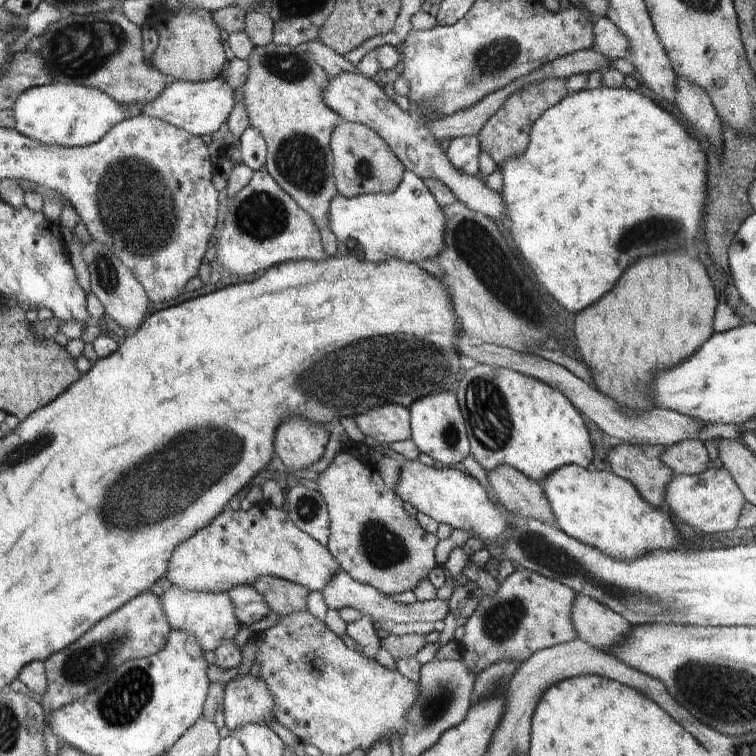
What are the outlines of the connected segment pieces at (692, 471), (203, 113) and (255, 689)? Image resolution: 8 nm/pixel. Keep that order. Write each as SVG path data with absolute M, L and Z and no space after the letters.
M692 439L667 447L661 459L676 475L699 475L708 469L710 464L704 443Z
M220 76L209 81L166 82L165 89L149 105L142 105L141 114L169 122L199 137L216 132L227 121L234 105L234 89Z
M250 673L228 681L223 696L223 717L226 728L233 733L244 725L266 725L274 720L275 706L267 684Z

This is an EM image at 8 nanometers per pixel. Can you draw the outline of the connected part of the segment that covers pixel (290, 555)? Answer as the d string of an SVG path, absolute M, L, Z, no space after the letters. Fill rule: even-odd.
M261 503L247 511L235 511L226 506L220 516L206 528L199 530L174 549L165 576L174 586L185 591L226 593L238 585L253 585L266 575L305 586L308 591L321 591L338 569L341 569L341 566L334 555L309 534L302 532L290 520L286 511Z

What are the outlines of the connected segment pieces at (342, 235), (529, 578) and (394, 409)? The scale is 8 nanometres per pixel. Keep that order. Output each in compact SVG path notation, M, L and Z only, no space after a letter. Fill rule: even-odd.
M405 169L402 182L390 194L376 193L346 198L336 195L329 206L329 225L338 242L362 249L366 260L377 263L388 257L421 265L445 249L446 217L425 182Z
M515 570L500 584L494 598L483 595L477 609L466 621L464 625L466 633L462 636L462 640L458 641L461 660L465 662L470 672L476 674L502 659L516 659L522 662L539 650L575 641L579 636L571 619L571 609L576 597L577 593L571 588L536 571Z
M386 405L369 410L353 419L362 434L370 436L380 444L388 445L411 439L410 417L410 411L406 407Z

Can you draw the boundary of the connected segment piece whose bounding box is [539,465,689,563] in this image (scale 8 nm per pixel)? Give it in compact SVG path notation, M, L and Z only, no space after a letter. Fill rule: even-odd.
M564 465L550 473L540 484L555 514L558 528L572 538L593 546L602 554L629 563L654 551L686 551L686 540L674 525L668 511L653 507L628 480L608 471L594 471L578 465Z

